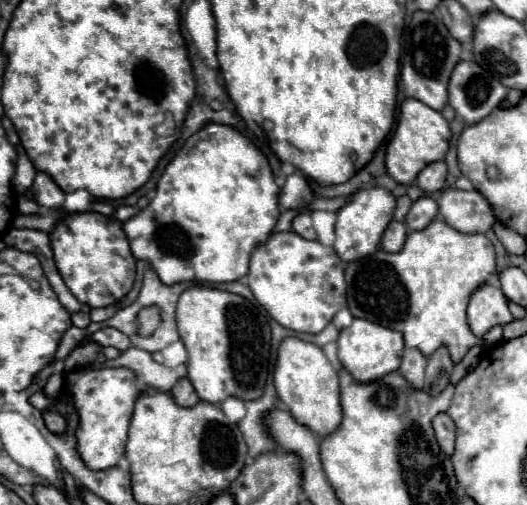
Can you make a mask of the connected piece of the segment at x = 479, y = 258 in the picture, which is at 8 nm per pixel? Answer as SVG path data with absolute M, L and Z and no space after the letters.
M437 218L425 230L409 232L401 252L389 254L385 250L377 250L373 256L347 264L347 306L355 318L373 320L375 324L385 324L385 328L401 332L405 346L421 348L425 356L431 356L437 348L445 346L451 354L451 360L459 362L469 352L469 348L477 345L485 347L485 342L471 332L465 310L473 292L495 280L495 274L495 250L485 234L461 234Z

